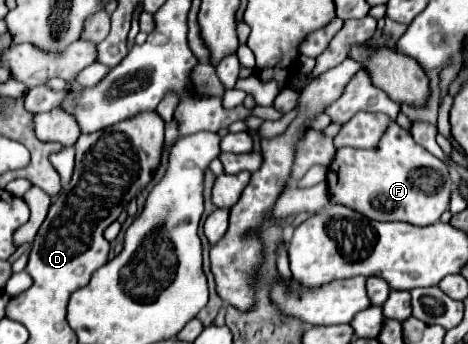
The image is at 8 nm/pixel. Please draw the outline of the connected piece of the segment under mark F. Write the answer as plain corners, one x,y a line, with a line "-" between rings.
396,122
388,124
382,140
372,150
340,148
328,168
328,192
332,202
350,206
370,220
408,222
414,226
428,226
440,220
448,210
452,180
448,166
432,156
426,148
414,142
410,132

